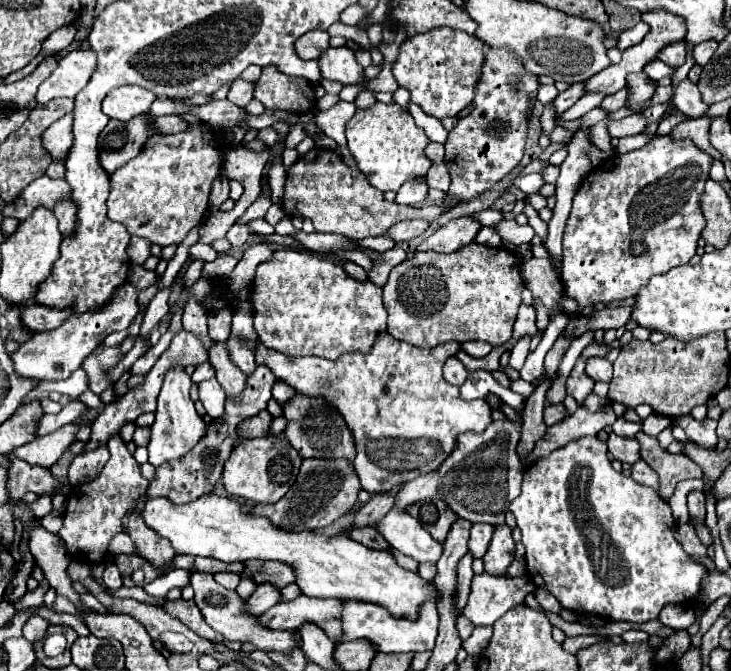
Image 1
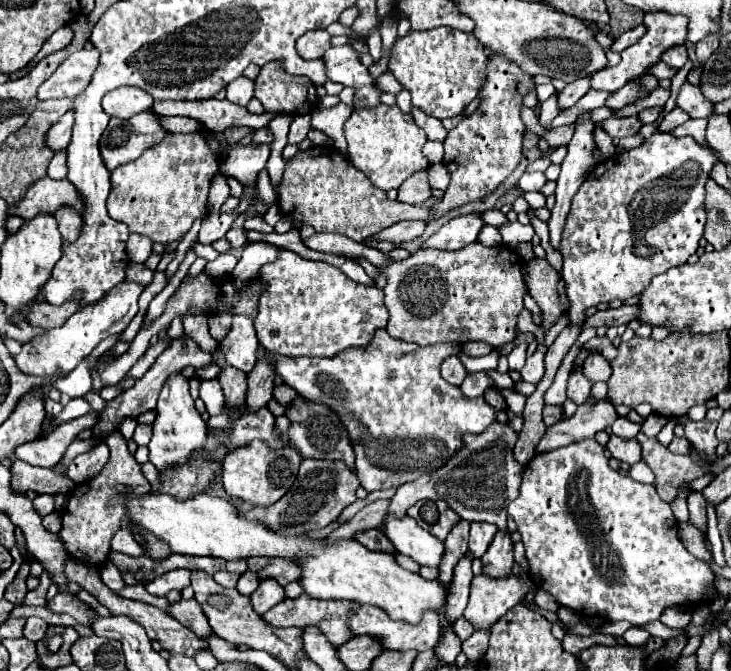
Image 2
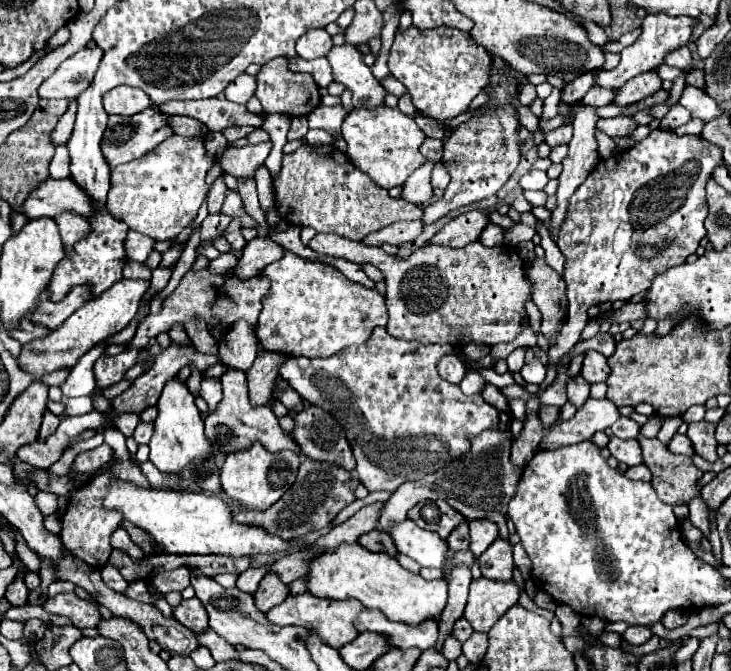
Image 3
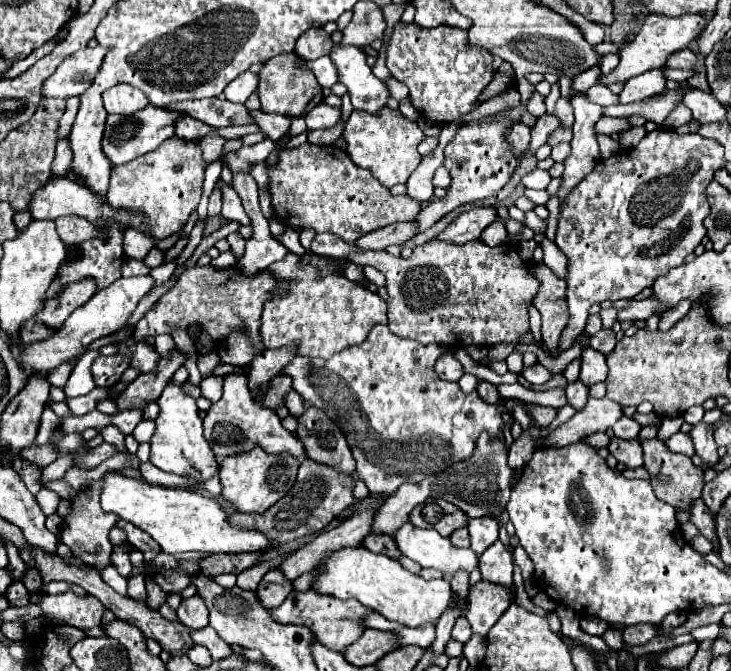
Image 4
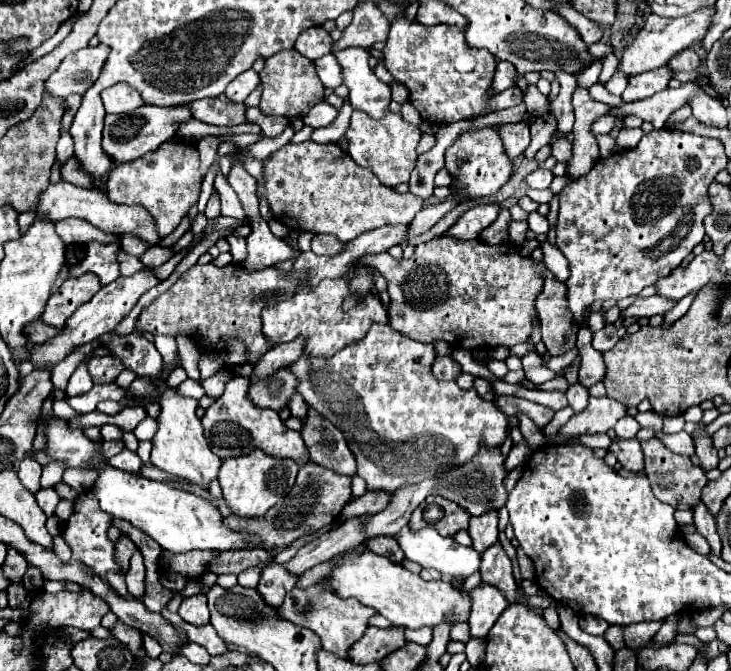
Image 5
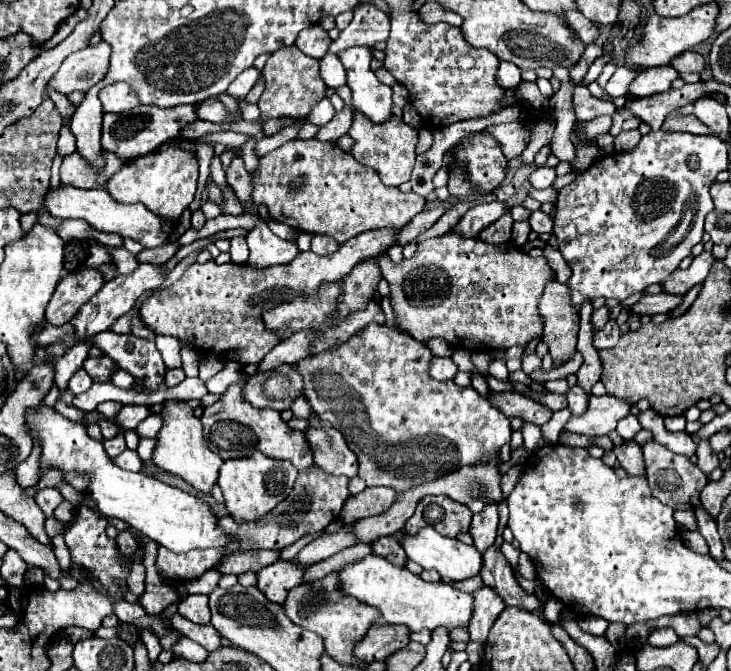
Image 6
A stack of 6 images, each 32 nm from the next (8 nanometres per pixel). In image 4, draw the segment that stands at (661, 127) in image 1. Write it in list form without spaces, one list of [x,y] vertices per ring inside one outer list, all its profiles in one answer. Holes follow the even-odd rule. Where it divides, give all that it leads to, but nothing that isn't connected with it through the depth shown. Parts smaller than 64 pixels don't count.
[[[678,104],[678,106],[668,114],[668,118],[662,122],[662,128],[666,128],[666,130],[674,130],[674,128],[678,128],[678,126],[690,122],[690,120],[692,120],[690,112],[688,112],[682,104]]]

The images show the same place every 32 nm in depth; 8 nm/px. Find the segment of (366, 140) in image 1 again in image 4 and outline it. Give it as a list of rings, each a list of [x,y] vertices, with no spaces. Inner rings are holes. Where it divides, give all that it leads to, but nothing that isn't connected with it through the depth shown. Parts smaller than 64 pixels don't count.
[[[388,106],[382,108],[378,114],[354,110],[344,122],[342,138],[348,144],[346,152],[352,162],[364,170],[370,170],[370,174],[386,188],[392,188],[394,184],[404,184],[422,160],[416,148],[424,140],[424,132],[418,128],[416,122],[404,118],[400,110],[390,110]]]

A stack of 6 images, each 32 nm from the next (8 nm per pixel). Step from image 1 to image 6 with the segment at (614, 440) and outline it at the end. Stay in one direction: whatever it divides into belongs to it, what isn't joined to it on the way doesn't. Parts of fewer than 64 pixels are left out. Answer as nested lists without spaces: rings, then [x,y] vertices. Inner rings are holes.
[[[628,440],[622,446],[612,448],[620,466],[630,474],[630,476],[644,476],[644,458],[642,458],[642,448],[634,442]]]

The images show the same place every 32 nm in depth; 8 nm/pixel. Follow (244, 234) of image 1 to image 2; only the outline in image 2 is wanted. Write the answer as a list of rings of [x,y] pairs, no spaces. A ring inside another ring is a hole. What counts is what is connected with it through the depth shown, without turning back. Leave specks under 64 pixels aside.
[[[232,228],[226,234],[226,240],[232,244],[232,248],[242,248],[246,244],[246,228]]]

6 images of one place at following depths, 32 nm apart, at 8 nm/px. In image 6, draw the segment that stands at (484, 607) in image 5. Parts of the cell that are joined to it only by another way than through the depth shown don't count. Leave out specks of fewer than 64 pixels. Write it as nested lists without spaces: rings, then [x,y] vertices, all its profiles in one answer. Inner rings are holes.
[[[488,586],[474,590],[472,596],[474,596],[474,612],[472,612],[472,618],[470,618],[468,632],[470,632],[472,640],[486,642],[494,620],[500,616],[500,612],[506,608],[506,604],[498,596],[498,592],[488,588]]]

